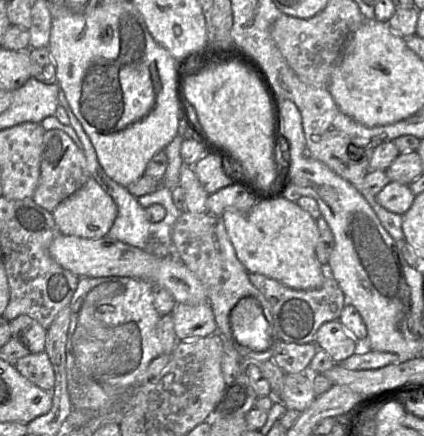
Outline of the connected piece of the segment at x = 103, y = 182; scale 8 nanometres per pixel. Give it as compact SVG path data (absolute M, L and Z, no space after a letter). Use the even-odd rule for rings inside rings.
M59 89L58 92L58 100L59 104L62 105L66 110L70 124L77 133L83 145L83 152L87 160L87 169L90 173L91 178L96 180L96 182L111 196L111 198L117 205L117 217L113 222L113 225L110 228L109 232L107 233L107 237L140 249L146 249L150 237L158 238L159 241L163 244L171 242L172 228L176 220L182 213L173 202L172 190L167 187L162 187L156 192L145 194L143 196L140 196L139 198L136 198L126 189L126 187L121 186L110 177L108 177L98 161L96 151L93 147L93 144L91 143L90 138L83 129L80 121L74 115L65 97L65 94L61 89ZM153 204L160 204L166 210L165 218L157 223L150 223L145 217L145 208L148 208Z

